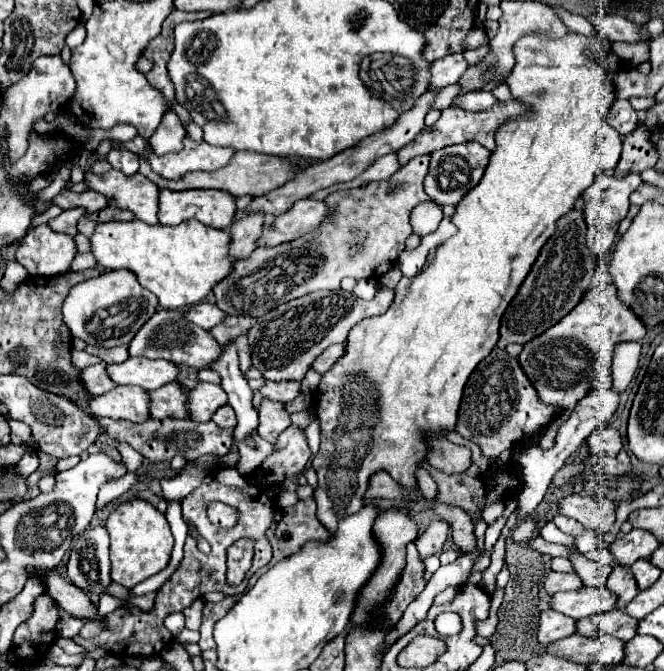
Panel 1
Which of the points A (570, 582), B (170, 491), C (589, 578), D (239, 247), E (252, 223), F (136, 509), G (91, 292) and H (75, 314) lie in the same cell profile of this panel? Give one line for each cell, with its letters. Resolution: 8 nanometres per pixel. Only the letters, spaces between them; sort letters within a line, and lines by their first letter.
A
B
C
D E
F
G H

